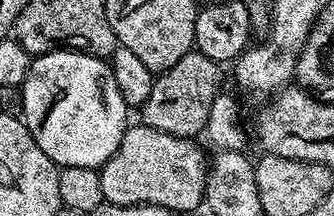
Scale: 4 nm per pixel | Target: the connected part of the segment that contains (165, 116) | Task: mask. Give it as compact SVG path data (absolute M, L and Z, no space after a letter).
M192 49L168 71L156 74L153 89L141 108L142 126L173 133L173 137L182 139L202 136L207 130L209 108L221 93L219 71L220 64Z

